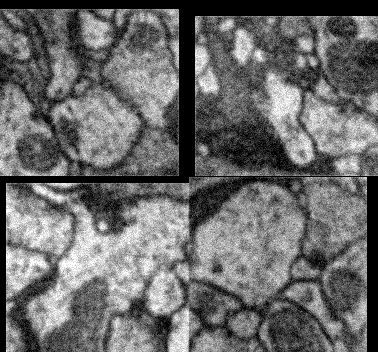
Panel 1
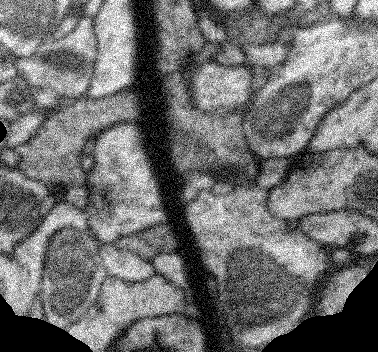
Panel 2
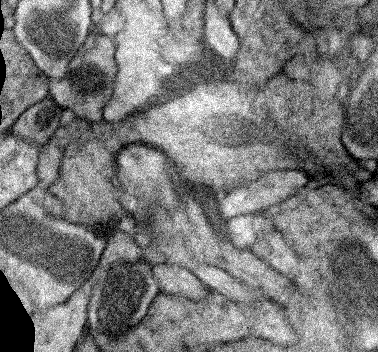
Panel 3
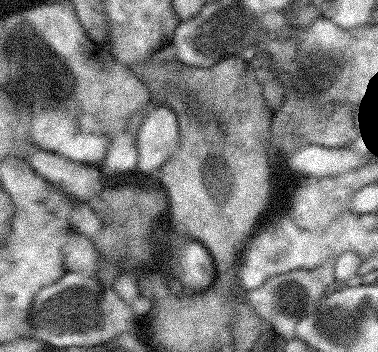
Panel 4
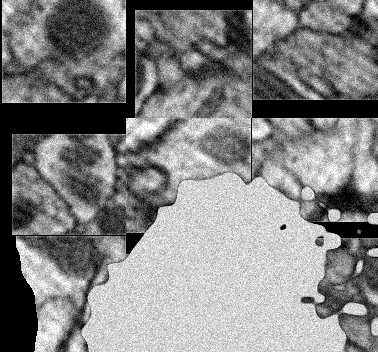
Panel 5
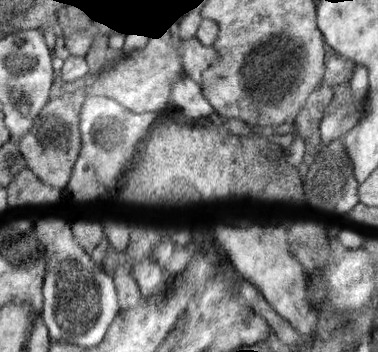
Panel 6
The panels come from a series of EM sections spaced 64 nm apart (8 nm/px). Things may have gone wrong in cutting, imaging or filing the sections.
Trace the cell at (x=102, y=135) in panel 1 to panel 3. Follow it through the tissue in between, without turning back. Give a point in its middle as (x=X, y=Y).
(x=325, y=80)

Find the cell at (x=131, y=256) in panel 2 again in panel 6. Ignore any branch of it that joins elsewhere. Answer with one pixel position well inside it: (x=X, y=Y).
(x=128, y=295)

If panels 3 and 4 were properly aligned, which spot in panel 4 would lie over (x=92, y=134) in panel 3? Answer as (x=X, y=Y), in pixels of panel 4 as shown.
(x=240, y=305)

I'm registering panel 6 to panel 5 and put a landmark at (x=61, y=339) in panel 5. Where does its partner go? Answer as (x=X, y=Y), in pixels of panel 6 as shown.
(x=23, y=341)

